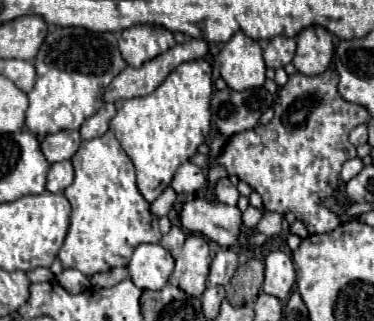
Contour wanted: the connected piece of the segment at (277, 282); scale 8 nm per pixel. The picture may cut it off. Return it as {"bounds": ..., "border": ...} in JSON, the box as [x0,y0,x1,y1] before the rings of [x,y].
{"bounds":[264,251,296,301],"border":[[[272,251],[266,257],[266,277],[264,277],[264,293],[278,297],[280,301],[286,301],[290,295],[290,289],[296,281],[296,271],[292,259],[282,251]]]}

